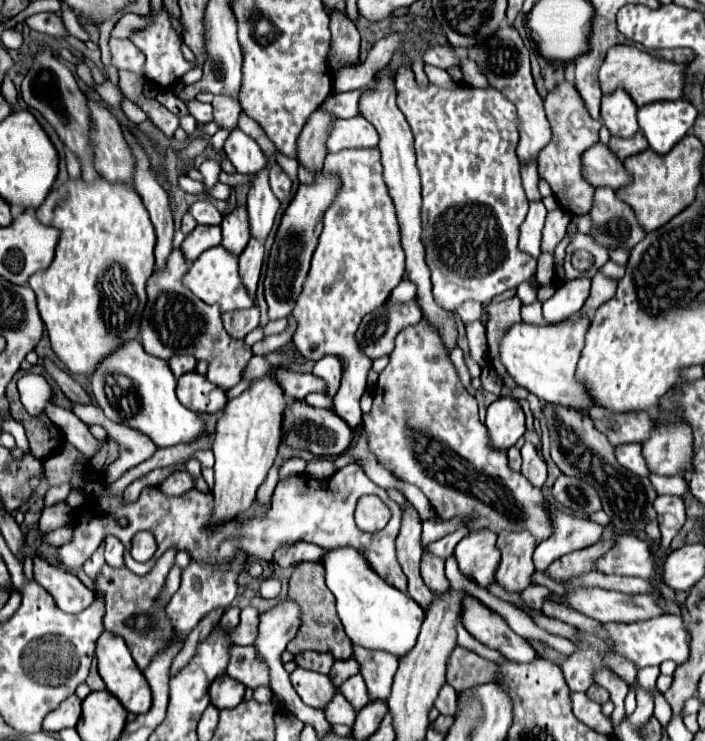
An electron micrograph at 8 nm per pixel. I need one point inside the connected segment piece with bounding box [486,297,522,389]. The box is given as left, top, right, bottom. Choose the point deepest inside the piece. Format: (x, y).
(500, 315)

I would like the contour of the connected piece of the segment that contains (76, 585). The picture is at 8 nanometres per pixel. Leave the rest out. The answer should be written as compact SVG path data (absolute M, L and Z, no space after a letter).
M34 557L34 579L36 579L36 583L40 583L54 597L56 605L64 613L80 613L94 601L94 593L76 575L72 575L72 573L64 571L62 567L52 565L52 563L44 561L44 559L38 559L38 557Z

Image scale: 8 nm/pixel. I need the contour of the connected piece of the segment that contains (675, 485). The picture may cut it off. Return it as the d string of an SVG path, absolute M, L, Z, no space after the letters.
M650 475L652 487L656 489L658 495L682 495L688 491L688 483L682 477L660 477L660 475Z

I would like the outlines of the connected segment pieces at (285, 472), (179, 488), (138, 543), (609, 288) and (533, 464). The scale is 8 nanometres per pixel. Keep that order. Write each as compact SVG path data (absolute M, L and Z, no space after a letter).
M300 457L288 459L288 461L280 467L280 479L286 479L286 477L290 477L290 475L300 475L300 473L304 473L304 465L306 465L306 461L300 459Z
M174 471L168 479L160 483L160 491L166 495L184 495L194 487L194 479L186 471Z
M140 531L136 539L132 539L130 553L136 561L148 561L154 555L154 551L156 551L156 539L152 537L152 533Z
M596 273L592 277L592 289L590 289L590 295L588 295L588 301L584 303L584 307L590 311L598 309L598 305L608 301L608 297L612 297L614 291L616 291L616 281L606 279L602 273Z
M524 443L522 451L522 469L520 473L534 485L534 487L542 487L546 481L546 463L542 463L536 455L536 447L532 443Z

